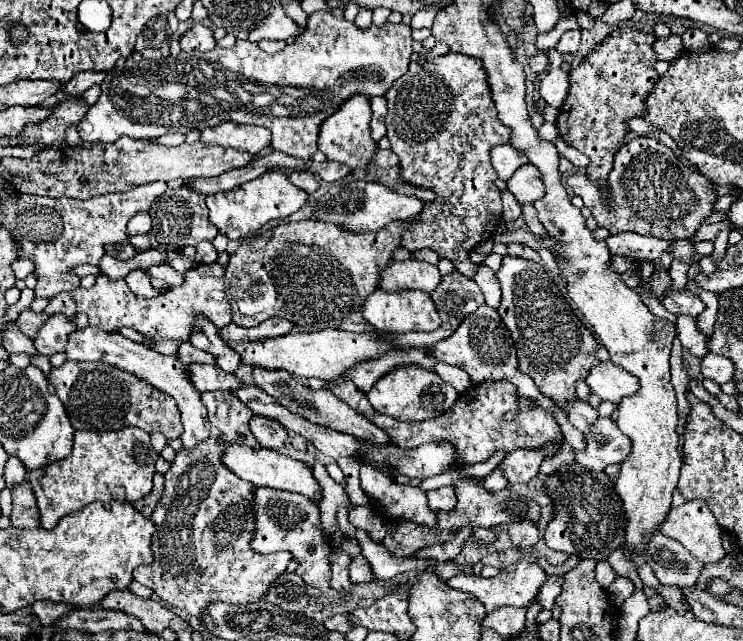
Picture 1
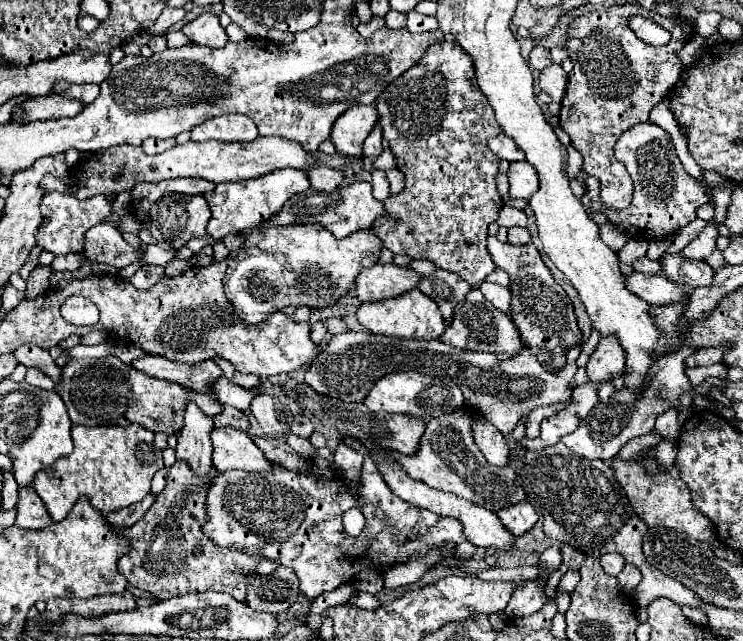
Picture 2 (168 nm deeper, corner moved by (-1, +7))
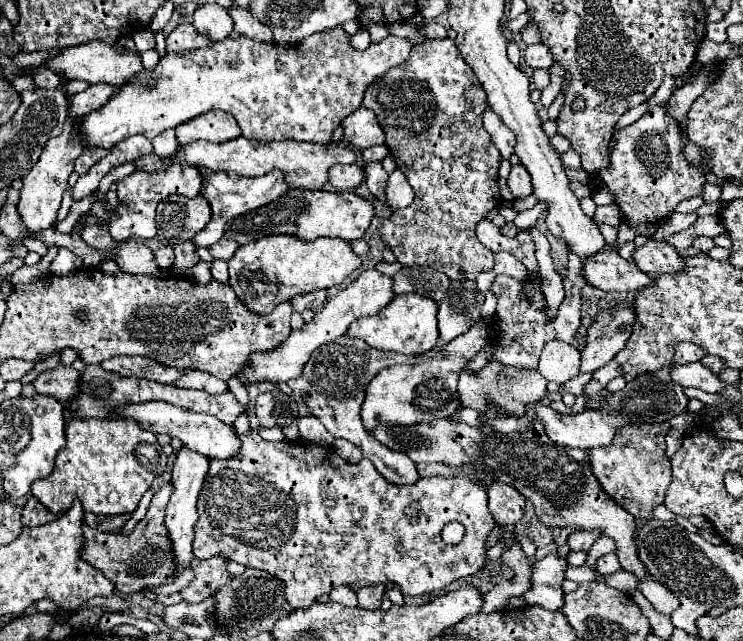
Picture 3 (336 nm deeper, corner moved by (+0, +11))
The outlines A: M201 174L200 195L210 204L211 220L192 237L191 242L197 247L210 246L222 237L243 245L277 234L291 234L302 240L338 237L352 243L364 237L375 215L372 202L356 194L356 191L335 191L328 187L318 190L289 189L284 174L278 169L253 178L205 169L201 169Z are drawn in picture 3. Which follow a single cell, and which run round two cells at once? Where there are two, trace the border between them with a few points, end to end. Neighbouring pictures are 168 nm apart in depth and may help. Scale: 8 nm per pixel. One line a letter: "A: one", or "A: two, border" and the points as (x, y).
A: two, border (288, 188), (282, 195), (272, 201), (231, 219), (226, 224), (225, 236)

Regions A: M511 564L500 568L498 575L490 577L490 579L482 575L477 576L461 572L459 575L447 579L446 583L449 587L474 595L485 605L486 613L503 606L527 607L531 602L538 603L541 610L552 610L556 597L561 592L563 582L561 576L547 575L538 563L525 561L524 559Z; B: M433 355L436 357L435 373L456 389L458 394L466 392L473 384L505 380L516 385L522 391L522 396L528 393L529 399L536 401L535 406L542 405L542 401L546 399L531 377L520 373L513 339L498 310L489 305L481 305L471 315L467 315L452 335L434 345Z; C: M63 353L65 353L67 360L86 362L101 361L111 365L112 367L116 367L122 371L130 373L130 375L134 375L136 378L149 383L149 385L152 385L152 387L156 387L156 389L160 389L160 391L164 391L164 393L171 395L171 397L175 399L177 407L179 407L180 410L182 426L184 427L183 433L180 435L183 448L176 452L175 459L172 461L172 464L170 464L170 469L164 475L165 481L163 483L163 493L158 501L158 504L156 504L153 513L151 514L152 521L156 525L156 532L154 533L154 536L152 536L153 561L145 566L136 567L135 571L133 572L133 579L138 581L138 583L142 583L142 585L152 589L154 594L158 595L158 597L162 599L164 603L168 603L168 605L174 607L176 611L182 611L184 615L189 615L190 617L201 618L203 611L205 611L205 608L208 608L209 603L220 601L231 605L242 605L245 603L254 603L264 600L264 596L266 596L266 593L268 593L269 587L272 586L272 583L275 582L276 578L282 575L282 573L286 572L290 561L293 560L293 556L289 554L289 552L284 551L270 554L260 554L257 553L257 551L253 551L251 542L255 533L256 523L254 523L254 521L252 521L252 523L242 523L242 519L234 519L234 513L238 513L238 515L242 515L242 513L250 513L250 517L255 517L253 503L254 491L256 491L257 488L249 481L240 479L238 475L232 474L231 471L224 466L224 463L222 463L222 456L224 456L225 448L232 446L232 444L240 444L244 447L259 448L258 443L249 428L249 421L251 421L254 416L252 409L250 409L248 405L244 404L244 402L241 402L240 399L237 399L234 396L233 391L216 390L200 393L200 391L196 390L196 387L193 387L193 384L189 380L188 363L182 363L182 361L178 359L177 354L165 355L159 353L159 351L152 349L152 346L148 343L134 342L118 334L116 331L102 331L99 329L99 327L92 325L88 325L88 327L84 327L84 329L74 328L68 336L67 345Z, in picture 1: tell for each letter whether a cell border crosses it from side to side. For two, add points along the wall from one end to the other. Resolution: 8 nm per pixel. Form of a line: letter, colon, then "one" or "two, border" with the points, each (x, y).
A: two, border (547, 575), (539, 586), (533, 601)
B: two, border (436, 360), (459, 366), (469, 376), (469, 381), (472, 384)
C: two, border (201, 393), (200, 399), (206, 409), (209, 434), (192, 449), (183, 448)

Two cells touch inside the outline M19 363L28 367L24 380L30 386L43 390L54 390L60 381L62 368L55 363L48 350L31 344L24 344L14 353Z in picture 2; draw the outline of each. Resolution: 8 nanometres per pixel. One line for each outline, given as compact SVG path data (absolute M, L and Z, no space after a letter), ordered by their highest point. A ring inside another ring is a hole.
M24 344L15 351L14 355L19 363L27 367L38 368L54 383L60 381L62 368L55 363L56 360L53 360L48 350L31 344Z
M28 367L25 379L30 386L37 387L43 390L54 390L54 383L49 376L45 376L38 368Z

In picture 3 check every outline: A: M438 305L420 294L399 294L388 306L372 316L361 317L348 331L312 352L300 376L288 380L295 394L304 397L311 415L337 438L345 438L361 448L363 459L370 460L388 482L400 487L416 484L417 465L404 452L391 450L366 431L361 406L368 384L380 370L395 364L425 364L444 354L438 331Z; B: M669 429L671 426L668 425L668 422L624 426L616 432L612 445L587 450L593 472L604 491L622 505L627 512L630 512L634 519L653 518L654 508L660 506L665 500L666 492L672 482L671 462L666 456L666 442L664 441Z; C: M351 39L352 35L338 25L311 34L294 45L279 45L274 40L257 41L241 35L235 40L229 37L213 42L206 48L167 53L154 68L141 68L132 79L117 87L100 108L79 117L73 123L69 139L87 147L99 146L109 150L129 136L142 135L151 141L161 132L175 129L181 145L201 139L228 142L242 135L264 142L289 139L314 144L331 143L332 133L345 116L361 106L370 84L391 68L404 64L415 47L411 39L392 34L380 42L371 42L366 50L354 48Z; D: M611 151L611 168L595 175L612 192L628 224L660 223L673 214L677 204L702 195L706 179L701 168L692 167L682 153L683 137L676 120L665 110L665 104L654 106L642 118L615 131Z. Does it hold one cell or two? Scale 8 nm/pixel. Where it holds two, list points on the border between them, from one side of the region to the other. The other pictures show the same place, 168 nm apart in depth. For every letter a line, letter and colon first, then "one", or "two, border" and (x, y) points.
A: two, border (344, 333), (359, 337), (373, 347), (406, 354), (419, 353), (437, 345), (439, 346)
B: one
C: two, border (175, 129), (189, 119), (211, 109), (218, 108), (227, 111), (233, 116), (243, 134)
D: one

